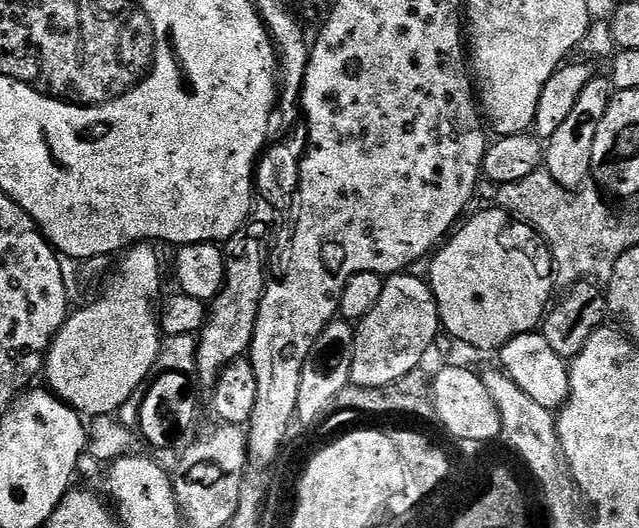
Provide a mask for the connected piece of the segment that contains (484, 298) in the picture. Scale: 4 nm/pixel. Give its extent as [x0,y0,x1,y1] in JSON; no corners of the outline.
[428,206,556,352]

